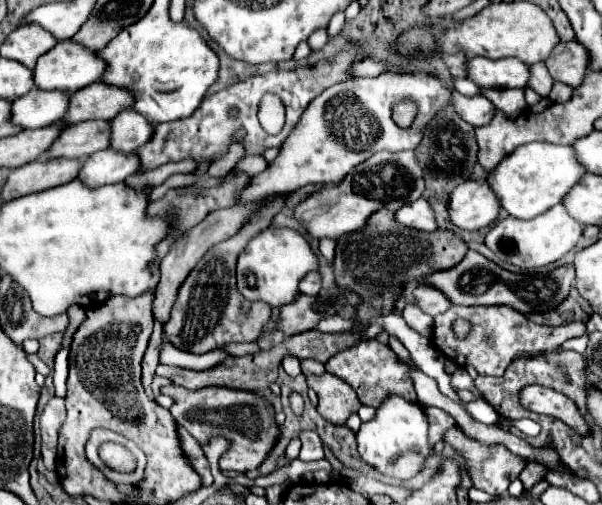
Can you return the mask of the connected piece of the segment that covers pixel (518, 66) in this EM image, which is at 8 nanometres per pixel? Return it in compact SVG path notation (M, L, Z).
M474 57L466 63L468 77L480 87L508 89L508 87L526 87L530 79L530 65L518 59L486 59Z

